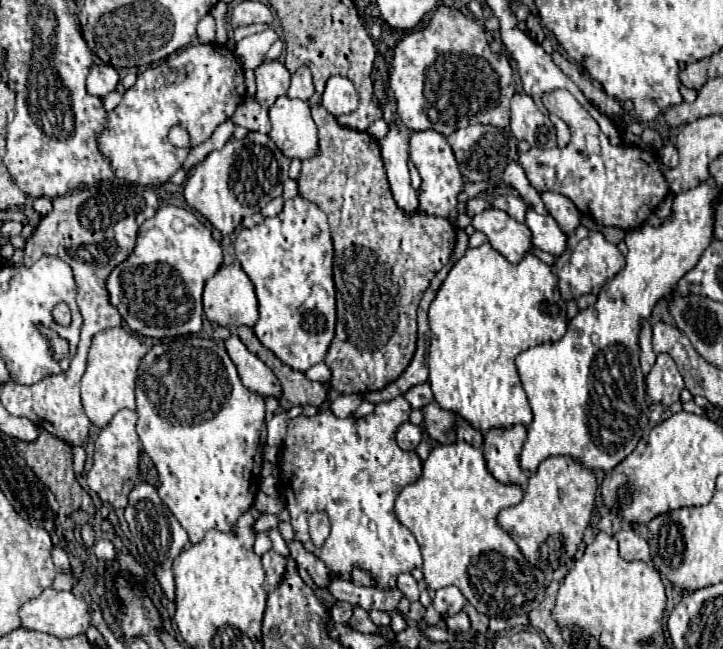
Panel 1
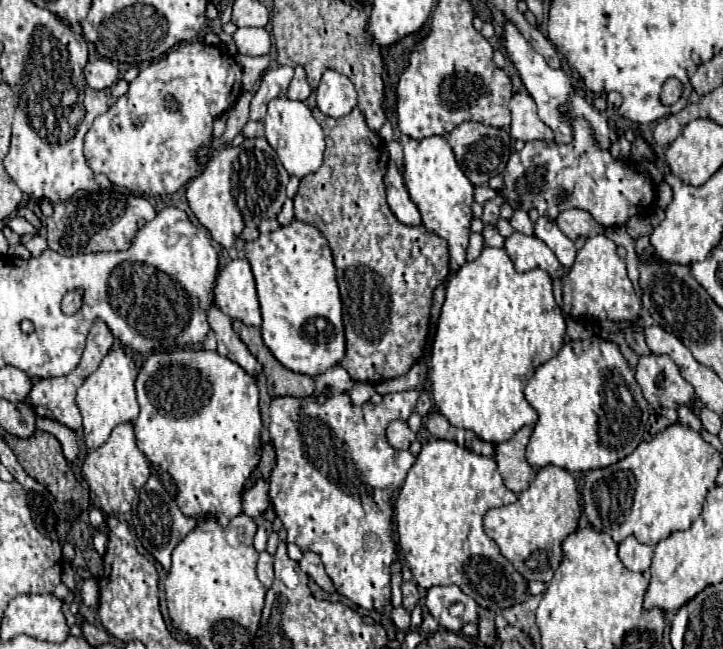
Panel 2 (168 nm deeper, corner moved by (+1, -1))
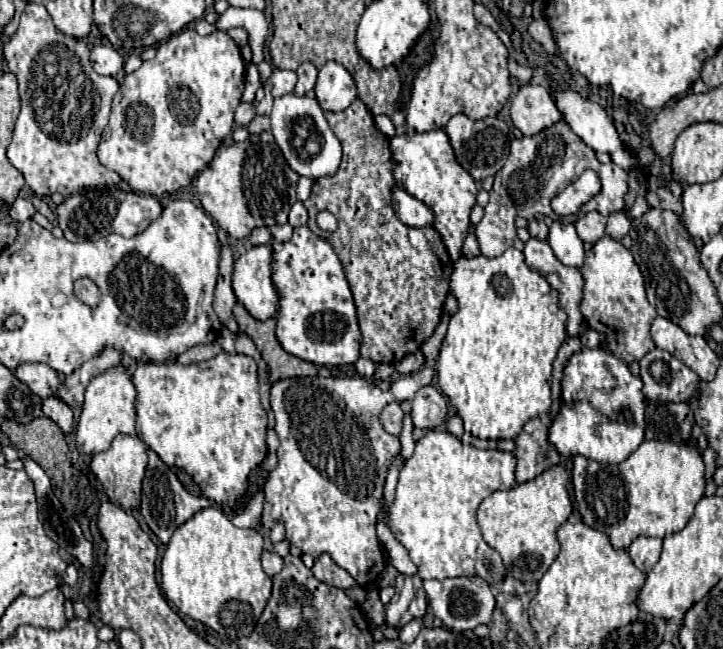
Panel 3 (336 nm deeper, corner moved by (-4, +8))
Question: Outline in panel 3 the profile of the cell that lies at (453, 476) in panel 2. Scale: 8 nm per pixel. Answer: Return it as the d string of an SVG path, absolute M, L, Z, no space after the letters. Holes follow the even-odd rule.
M429 431L425 437L421 437L415 443L413 455L405 461L397 489L395 489L395 499L389 507L389 517L387 525L393 531L395 539L407 549L411 561L417 565L417 575L421 579L437 579L443 581L447 577L461 577L465 575L463 571L463 561L473 561L473 575L485 579L489 585L499 585L505 577L505 565L495 549L491 549L477 527L477 507L479 503L489 497L497 489L511 489L517 485L515 481L515 465L517 459L513 453L503 453L503 451L483 451L473 445L463 445L455 435L449 431Z

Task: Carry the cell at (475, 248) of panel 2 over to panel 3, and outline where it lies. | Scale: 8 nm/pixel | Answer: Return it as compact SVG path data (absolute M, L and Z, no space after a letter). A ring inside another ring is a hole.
M469 233L469 235L465 237L463 247L461 247L461 255L463 255L463 257L477 257L477 255L481 255L479 245L477 245L477 239L473 239L473 237L475 237L473 233Z

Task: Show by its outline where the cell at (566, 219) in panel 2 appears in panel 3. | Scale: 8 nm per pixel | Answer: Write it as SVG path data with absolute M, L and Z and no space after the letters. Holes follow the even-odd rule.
M591 211L591 213L585 213L575 223L575 229L577 229L579 237L585 243L593 243L593 241L599 241L605 235L605 223L607 223L607 217L605 215L601 215L597 211Z

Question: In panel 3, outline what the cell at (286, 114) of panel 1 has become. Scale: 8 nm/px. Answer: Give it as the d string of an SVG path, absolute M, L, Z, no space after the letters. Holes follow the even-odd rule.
M283 95L273 103L271 111L271 133L281 147L283 157L287 159L289 167L309 179L321 179L327 175L337 173L341 163L341 143L327 125L323 109L319 107L317 99L313 97L299 97L299 95Z

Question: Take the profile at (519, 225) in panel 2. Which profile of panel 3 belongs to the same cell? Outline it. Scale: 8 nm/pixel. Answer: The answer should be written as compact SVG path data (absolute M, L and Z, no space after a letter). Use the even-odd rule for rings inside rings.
M529 221L529 233L531 233L531 237L545 241L549 235L549 227L543 221Z

